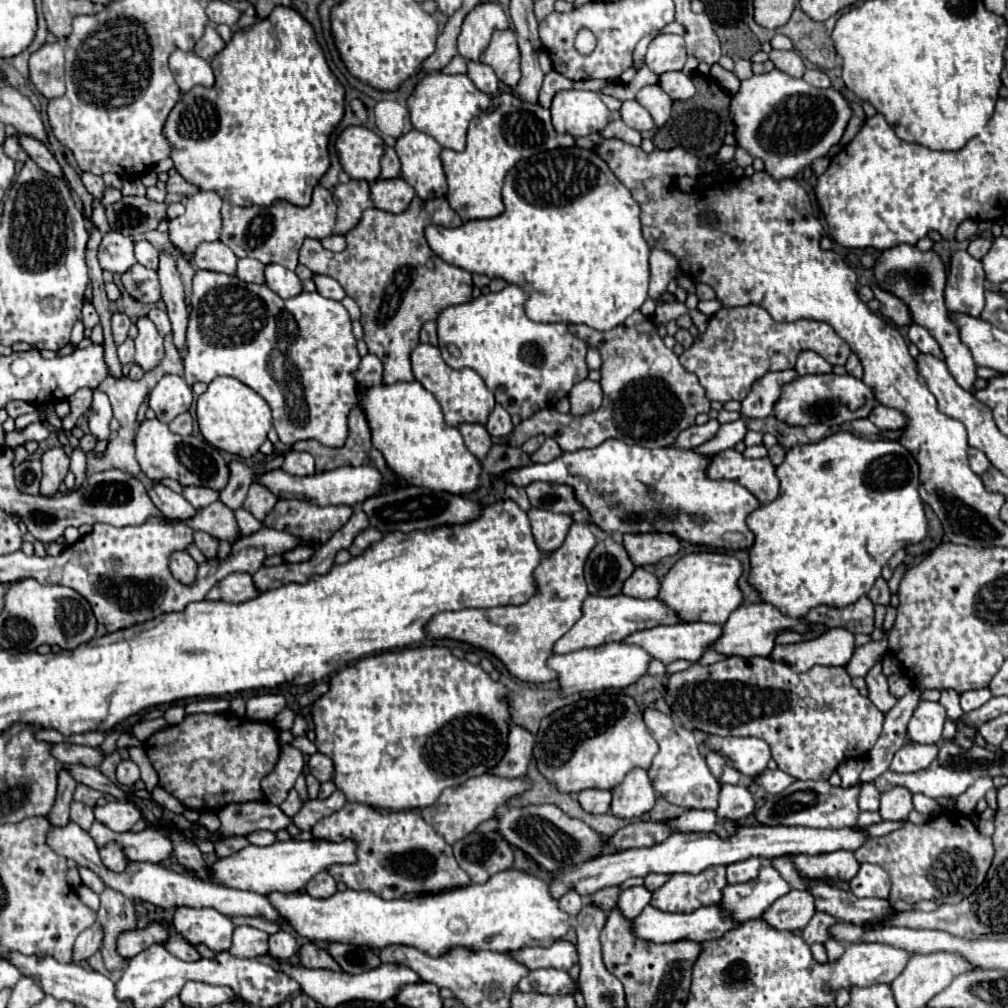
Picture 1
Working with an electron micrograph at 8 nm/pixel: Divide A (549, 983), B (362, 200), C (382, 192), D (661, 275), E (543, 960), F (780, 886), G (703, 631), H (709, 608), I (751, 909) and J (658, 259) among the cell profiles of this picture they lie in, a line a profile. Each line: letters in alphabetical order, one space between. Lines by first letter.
A
B
C
D J
E
F I
G
H

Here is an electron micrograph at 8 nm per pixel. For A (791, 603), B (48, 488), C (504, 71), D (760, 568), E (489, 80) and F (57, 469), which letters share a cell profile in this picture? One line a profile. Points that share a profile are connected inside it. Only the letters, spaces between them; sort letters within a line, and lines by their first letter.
A D
B F
C
E

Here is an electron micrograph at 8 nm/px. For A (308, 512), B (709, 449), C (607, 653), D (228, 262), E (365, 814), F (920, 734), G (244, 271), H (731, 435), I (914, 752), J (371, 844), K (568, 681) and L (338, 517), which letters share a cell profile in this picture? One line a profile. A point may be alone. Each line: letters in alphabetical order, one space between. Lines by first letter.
A L
B H
C K
D
E J
F
G
I

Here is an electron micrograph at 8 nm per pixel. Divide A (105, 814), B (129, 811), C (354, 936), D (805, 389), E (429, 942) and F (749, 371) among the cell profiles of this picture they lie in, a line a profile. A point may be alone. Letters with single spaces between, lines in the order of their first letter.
A B
C E
D
F

